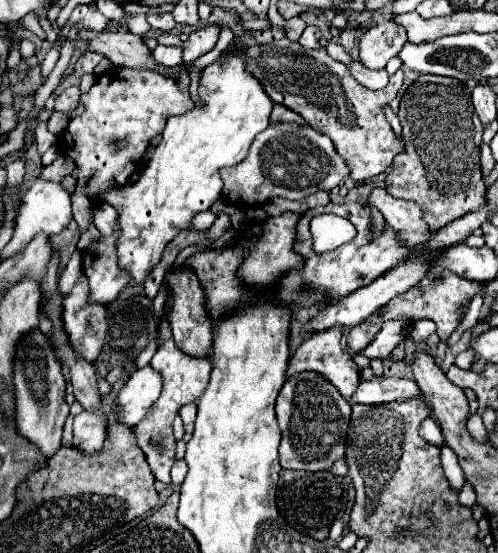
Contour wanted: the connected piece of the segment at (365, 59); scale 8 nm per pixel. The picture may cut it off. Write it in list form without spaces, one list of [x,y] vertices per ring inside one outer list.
[[[380,21],[370,27],[360,39],[358,61],[368,69],[384,69],[406,43],[406,33],[394,21]]]

